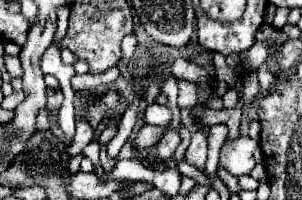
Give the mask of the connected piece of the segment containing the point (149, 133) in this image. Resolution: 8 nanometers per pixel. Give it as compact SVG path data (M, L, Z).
M144 123L134 141L135 149L142 155L143 153L141 152L148 150L157 144L163 133L164 128Z

